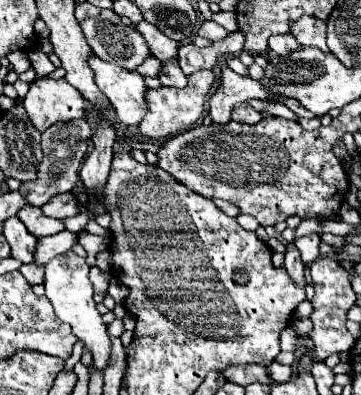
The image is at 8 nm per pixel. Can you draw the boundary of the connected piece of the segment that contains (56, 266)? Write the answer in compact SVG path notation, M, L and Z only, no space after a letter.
M68 251L64 255L56 255L56 259L52 259L50 263L46 263L44 267L46 277L44 277L44 287L46 287L46 297L50 299L56 315L60 321L68 323L72 327L72 333L84 341L84 347L88 347L92 351L92 359L94 365L104 371L108 357L110 357L110 339L108 339L107 325L104 325L100 313L96 311L96 303L92 299L94 289L92 283L88 279L88 271L90 267L86 265L86 261L82 257L78 257L74 251Z

